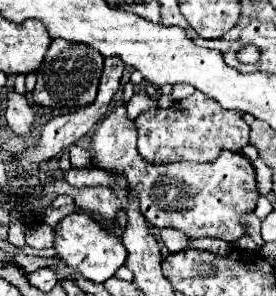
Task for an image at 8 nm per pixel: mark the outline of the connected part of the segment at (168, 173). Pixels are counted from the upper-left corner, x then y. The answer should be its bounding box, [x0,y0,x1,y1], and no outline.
[91,106,257,244]

